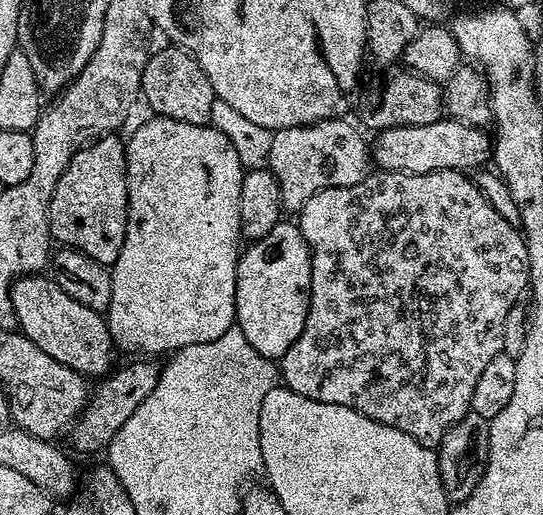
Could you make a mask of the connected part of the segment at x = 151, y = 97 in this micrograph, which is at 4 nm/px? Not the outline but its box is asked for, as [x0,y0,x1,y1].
[140,47,218,125]

